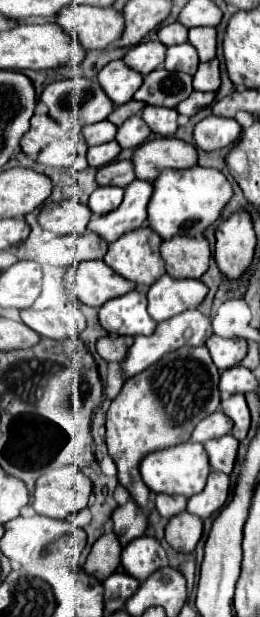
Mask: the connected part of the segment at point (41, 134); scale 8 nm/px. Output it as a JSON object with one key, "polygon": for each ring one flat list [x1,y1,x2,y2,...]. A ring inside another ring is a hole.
{"polygon":[[35,114,31,118,31,130,27,132,27,136,23,136,21,140,21,150,27,156,35,156,39,154,53,138,55,138,55,130,57,130,57,122,53,122,49,116,41,116]]}

